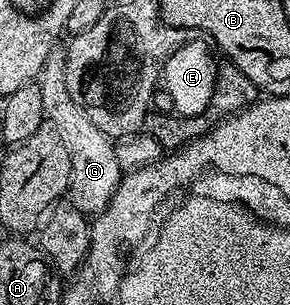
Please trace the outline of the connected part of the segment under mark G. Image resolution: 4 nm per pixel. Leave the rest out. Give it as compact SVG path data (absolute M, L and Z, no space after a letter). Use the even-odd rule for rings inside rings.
M54 49L47 57L41 74L37 76L39 93L43 93L43 109L48 126L59 133L59 141L67 149L71 157L71 177L69 178L68 202L76 211L81 211L86 217L95 217L113 200L117 186L121 184L123 172L119 165L119 157L115 157L114 140L87 117L87 113L71 97L67 89L67 69L64 50Z

